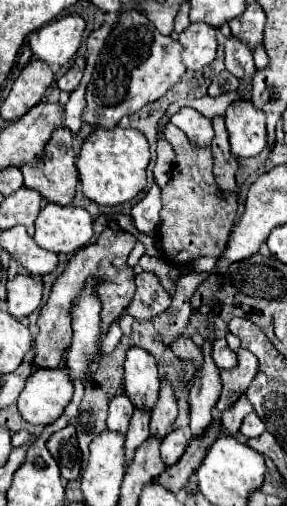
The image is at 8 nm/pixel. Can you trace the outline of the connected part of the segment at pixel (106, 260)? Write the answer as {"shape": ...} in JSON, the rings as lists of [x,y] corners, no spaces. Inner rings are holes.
{"shape":[[[105,228],[99,236],[97,242],[77,250],[71,260],[67,262],[63,274],[57,276],[57,280],[51,286],[51,294],[47,304],[41,308],[39,312],[39,334],[35,338],[35,348],[33,348],[33,364],[35,368],[65,368],[65,348],[69,348],[71,344],[71,316],[69,316],[69,308],[73,306],[75,298],[79,296],[79,292],[85,288],[85,280],[87,278],[97,278],[97,286],[95,292],[101,300],[101,328],[105,328],[105,332],[109,330],[109,326],[121,318],[123,310],[129,306],[133,292],[135,292],[135,284],[133,284],[133,268],[127,264],[127,256],[135,246],[135,236],[129,232],[115,232],[111,228]]]}

